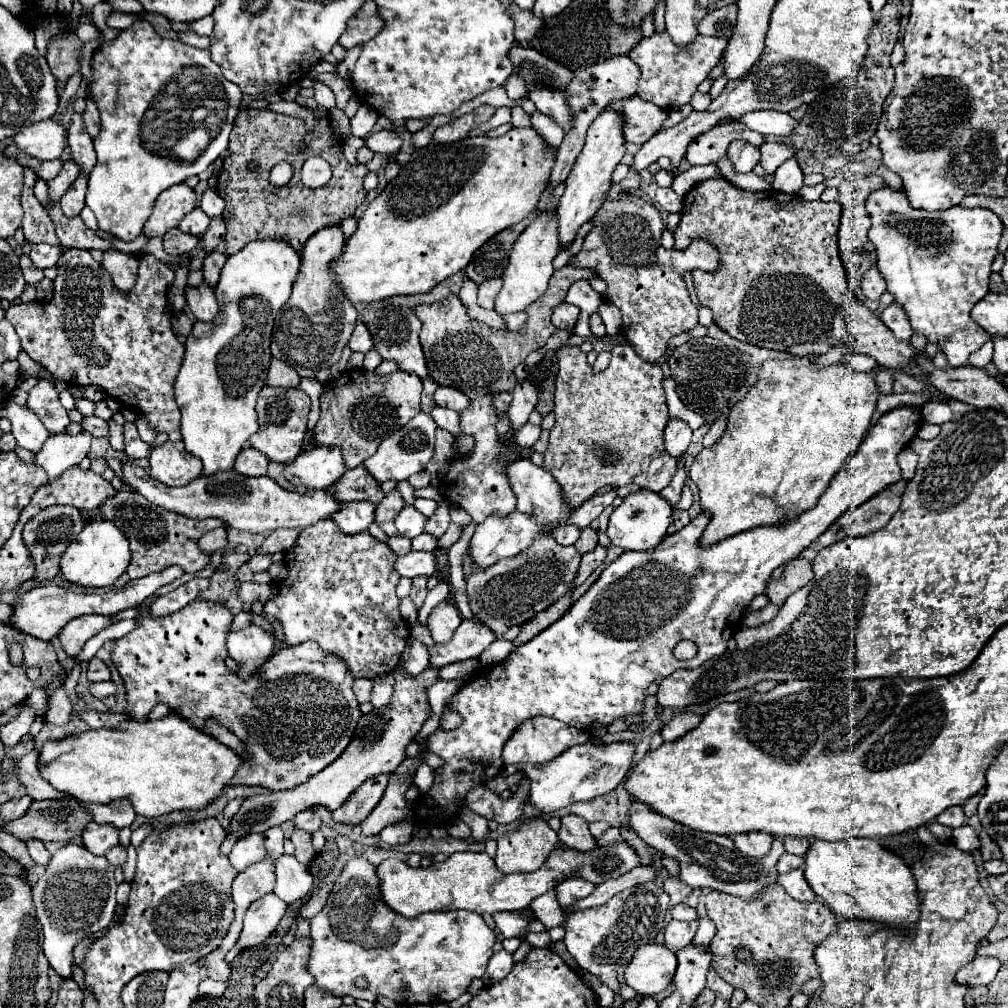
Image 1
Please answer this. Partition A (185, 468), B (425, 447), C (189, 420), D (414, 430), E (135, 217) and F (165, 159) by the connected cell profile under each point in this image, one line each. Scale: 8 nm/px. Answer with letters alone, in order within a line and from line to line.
A
B D
C
E F

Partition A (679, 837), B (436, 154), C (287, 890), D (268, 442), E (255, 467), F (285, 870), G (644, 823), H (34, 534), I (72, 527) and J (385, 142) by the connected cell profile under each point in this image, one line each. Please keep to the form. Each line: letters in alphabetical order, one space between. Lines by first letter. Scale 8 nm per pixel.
A G
B
C F
D
E
H I
J

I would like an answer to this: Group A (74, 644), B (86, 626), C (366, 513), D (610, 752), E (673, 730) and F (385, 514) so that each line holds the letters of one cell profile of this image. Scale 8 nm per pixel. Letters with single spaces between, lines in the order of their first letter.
A B
C
D
E
F

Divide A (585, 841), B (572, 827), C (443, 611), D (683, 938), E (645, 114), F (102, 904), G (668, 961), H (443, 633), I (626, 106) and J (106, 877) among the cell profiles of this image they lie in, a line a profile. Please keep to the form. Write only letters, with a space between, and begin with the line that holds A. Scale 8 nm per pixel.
A B
C H
D
E I
F J
G

